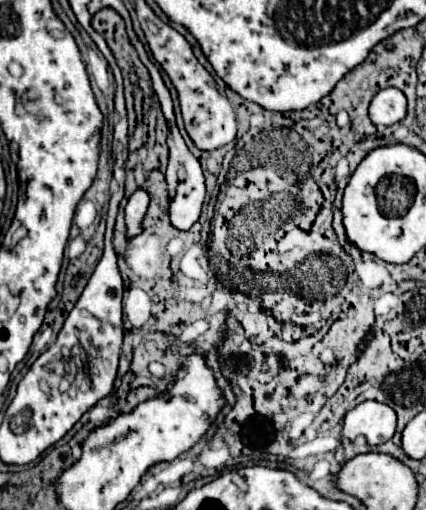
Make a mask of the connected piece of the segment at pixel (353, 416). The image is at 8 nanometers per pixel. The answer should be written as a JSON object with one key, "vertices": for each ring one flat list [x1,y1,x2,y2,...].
{"vertices":[[364,401,360,405,356,405,354,409,350,409,344,417,344,429,342,429,342,437,346,437,348,441,354,441,358,435,364,435,368,445,382,445,388,439,392,439,396,431,396,413,378,401]]}

